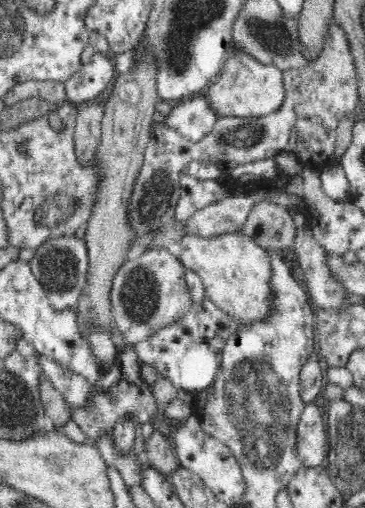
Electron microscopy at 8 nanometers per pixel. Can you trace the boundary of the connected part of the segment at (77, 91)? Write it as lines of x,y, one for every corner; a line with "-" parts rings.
95,52
92,62
82,65
74,78
65,83
66,102
79,106
103,98
116,75
111,55

